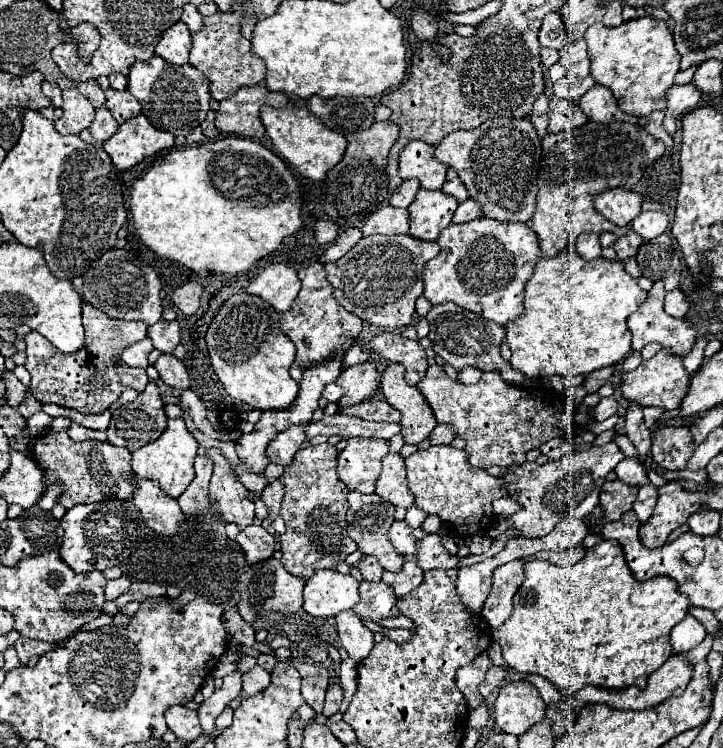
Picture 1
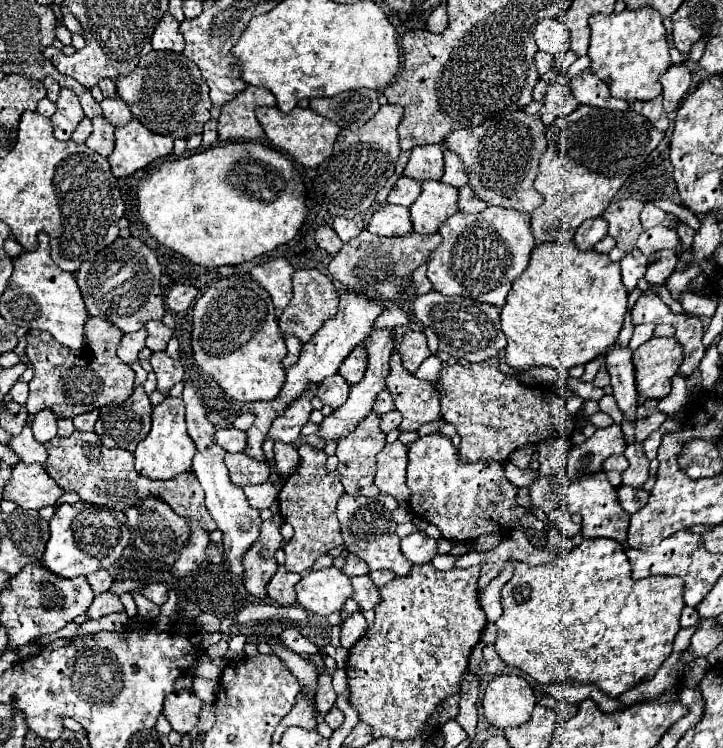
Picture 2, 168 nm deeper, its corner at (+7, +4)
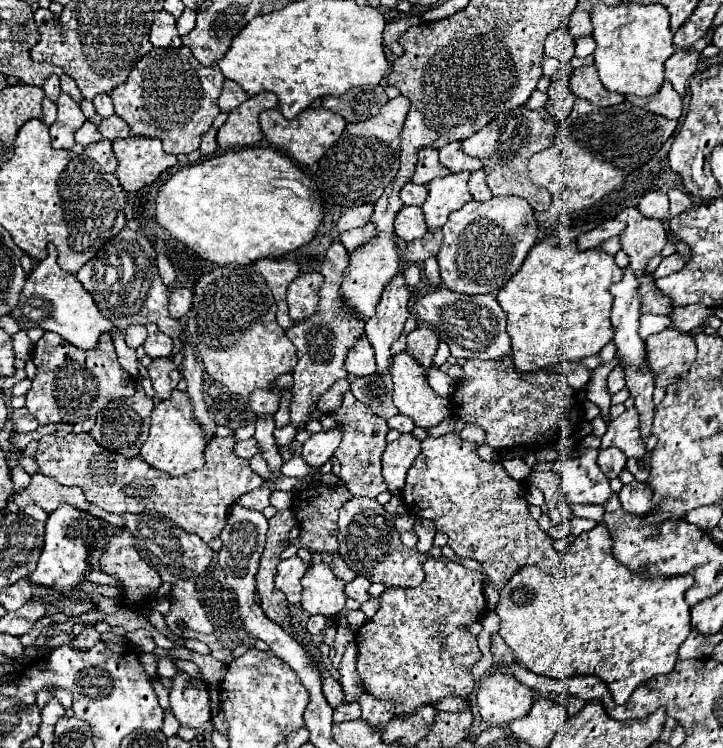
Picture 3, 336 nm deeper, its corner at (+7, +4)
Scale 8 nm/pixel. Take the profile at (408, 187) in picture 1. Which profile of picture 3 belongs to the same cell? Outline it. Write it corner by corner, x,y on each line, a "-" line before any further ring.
406,183
400,191
400,199
406,205
422,205
428,197
428,187
426,185
416,185
416,183

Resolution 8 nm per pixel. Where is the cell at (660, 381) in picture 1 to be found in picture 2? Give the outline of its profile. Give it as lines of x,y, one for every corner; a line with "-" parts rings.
674,337
648,339
632,355
636,391
644,399
664,399
670,393
670,377
682,363
682,347

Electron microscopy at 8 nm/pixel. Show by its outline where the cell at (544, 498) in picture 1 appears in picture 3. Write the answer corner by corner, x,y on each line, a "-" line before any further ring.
636,407
626,409
620,417
608,423
600,447
618,447
626,457
636,457
636,459
646,457
648,449
646,443
640,439
640,421

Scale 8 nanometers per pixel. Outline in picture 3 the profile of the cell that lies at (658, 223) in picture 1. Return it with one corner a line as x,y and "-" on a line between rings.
650,191
640,199
638,209
648,219
666,221
668,219
668,195
662,191

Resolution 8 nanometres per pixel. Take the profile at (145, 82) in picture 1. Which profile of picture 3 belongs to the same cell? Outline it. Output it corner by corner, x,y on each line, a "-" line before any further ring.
188,47
152,49
136,63
126,83
118,85
110,97
116,115
130,125
132,135
160,139
166,153
188,155
200,149
202,135
220,113
218,95
222,85
224,75
220,69
200,65

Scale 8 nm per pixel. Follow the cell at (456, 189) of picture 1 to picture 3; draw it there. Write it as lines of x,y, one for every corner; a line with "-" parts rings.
454,141
454,143
448,143
446,147
440,149
440,163
444,167
448,167
452,173
458,173
458,171
476,171
482,167
482,161
476,159
476,157
470,157
466,155
462,149
460,149
460,143

